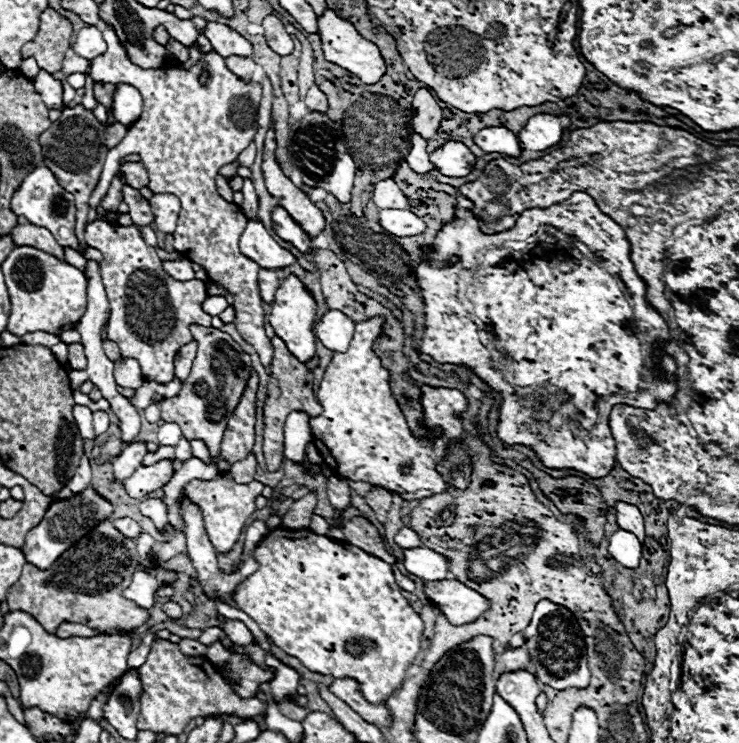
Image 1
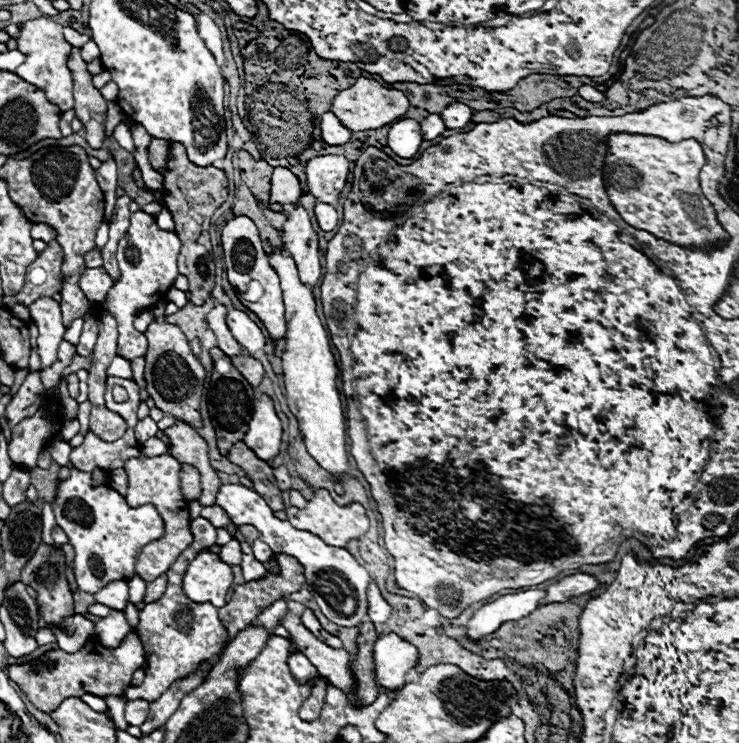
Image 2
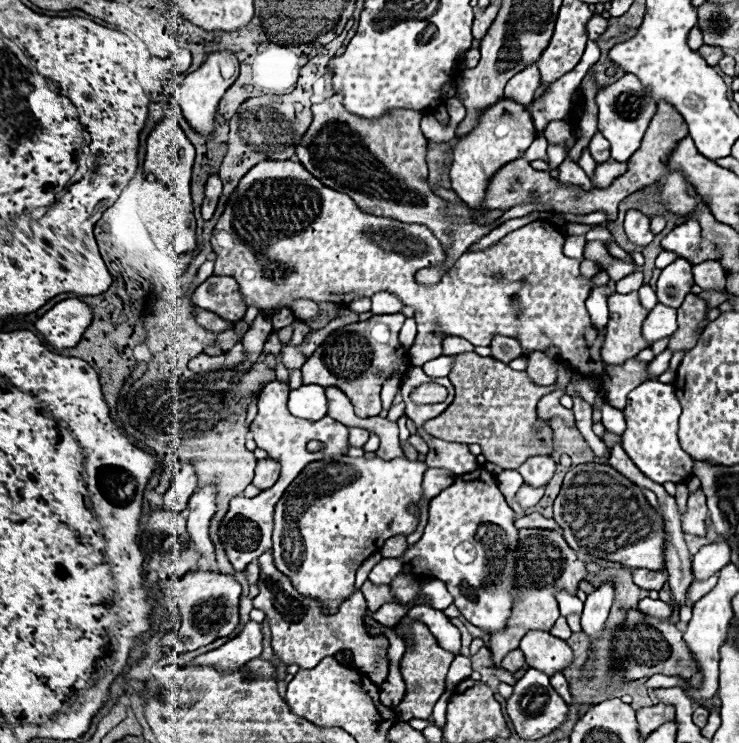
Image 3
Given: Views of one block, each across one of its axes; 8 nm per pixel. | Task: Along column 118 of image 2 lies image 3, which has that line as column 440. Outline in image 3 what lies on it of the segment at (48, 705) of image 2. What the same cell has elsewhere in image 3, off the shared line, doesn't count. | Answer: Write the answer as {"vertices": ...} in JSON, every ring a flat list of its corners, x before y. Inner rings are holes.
{"vertices":[[404,616,402,624,412,634,412,644,408,646,408,650,400,662,400,672,406,682,406,696,404,696,402,704,398,706,398,712,400,712,400,720,410,720,410,718,424,718,426,720,432,716,432,708,444,692,446,674,448,674,448,668,450,668,452,660,456,658,456,654,440,648,438,640,430,634,430,630,424,624,416,622,416,624,408,626,408,622,410,620]]}

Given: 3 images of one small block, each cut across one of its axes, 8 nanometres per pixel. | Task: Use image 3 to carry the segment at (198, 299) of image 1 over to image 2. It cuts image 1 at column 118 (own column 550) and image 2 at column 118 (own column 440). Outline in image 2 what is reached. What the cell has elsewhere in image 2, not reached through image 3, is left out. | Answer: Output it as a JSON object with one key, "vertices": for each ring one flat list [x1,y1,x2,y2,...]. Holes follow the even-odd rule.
{"vertices":[[142,210,130,214,130,228,126,236,118,242,116,258,120,264,120,278,114,282,114,286,108,290,106,298,94,306,96,316,100,316,104,310,110,312,118,322,118,346,122,358,136,358,144,356,148,348,148,340,144,332,134,328,134,320,138,318,140,310,150,310,154,304,166,298,168,288,174,284,178,276,178,254,180,254,180,238,174,232,160,230,156,224,156,218,152,214,146,214]]}

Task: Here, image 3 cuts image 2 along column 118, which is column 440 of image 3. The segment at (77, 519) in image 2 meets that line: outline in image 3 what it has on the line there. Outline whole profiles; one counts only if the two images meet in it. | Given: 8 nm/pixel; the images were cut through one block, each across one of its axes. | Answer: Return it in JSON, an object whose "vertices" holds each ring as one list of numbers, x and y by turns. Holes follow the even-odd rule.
{"vertices":[[478,466,470,474,462,474,456,478,466,478,466,480,456,480,450,488,446,488,442,494,430,500,430,516,428,524,424,528,422,538,418,540,416,546,408,548,406,554,398,558,384,558,378,562,368,580,374,584,390,584,396,576,404,574,414,574,414,576,434,576,442,582,446,582,448,592,454,596,454,604,462,612,462,616,472,622,474,626,482,628,486,634,502,632,506,628,508,618,512,616,512,606,514,606,514,594,518,590,516,586,516,560,512,552,518,548,518,528,514,526,516,514,514,510,506,504,502,492,498,490,496,478,484,470,484,466]]}

